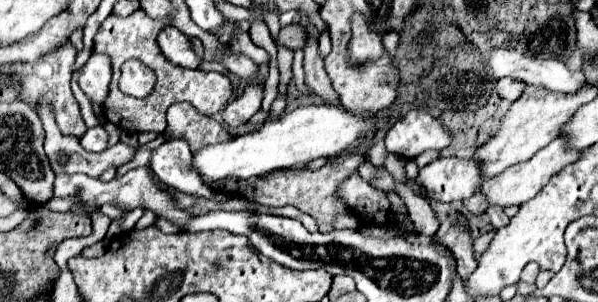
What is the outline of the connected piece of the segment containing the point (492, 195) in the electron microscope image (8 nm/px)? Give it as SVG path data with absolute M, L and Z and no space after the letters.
M556 138L548 146L538 150L528 162L514 164L514 166L506 168L504 172L500 172L498 176L484 180L482 186L478 188L478 192L482 192L486 196L488 206L500 206L500 208L520 206L522 202L534 198L542 190L542 186L550 180L550 176L554 176L558 170L562 170L562 166L578 160L578 154L580 152L576 152L576 150L566 150L566 146L562 146L562 138Z

